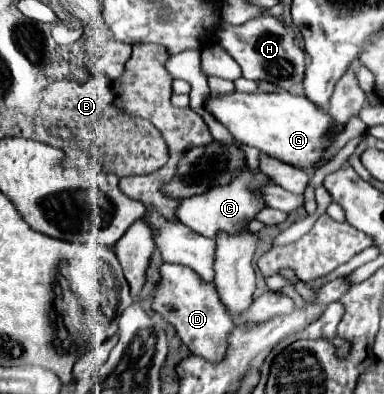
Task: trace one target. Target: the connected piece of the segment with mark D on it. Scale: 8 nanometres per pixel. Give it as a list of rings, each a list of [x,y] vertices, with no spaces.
[[[161,264],[159,266],[159,282],[153,290],[151,298],[151,310],[159,314],[163,320],[173,324],[177,330],[177,336],[193,354],[199,354],[211,362],[217,362],[223,358],[227,348],[227,336],[235,328],[231,322],[231,316],[227,314],[227,306],[223,306],[219,292],[215,290],[213,282],[203,282],[195,274],[195,270],[187,266],[175,266],[175,264]]]

